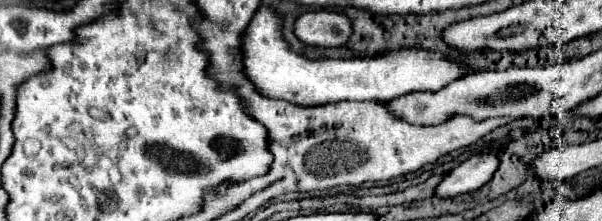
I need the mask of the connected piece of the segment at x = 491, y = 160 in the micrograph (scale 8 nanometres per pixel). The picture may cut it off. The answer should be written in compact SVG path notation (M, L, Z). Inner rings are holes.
M484 152L472 156L470 160L462 162L458 168L448 172L442 182L434 188L434 196L450 198L466 192L474 192L492 178L498 168L498 158L492 152Z

